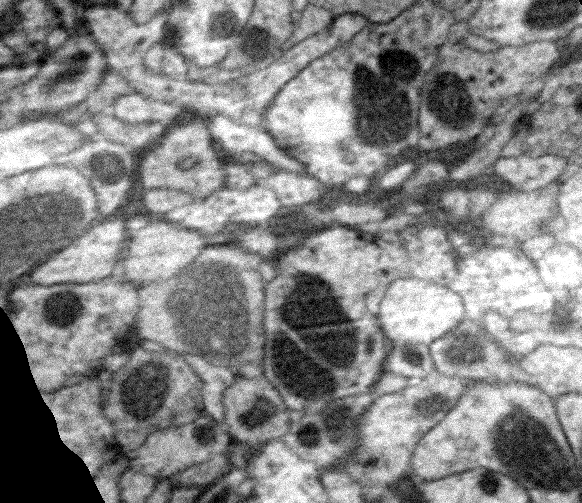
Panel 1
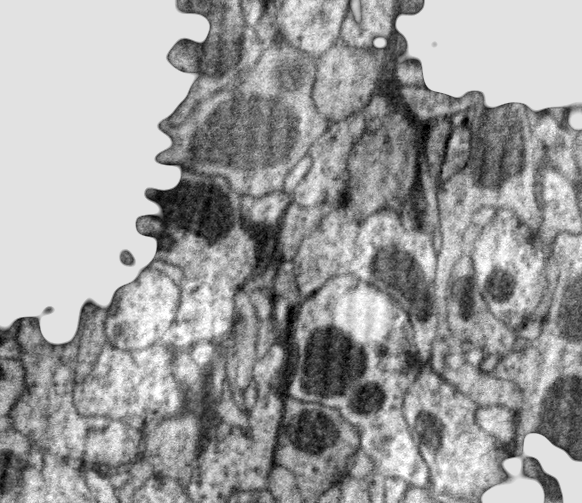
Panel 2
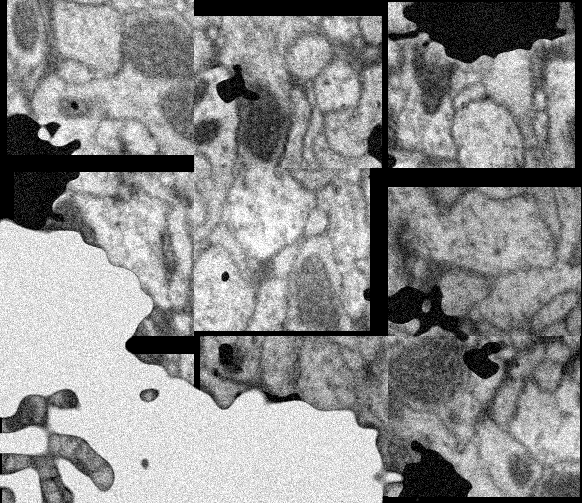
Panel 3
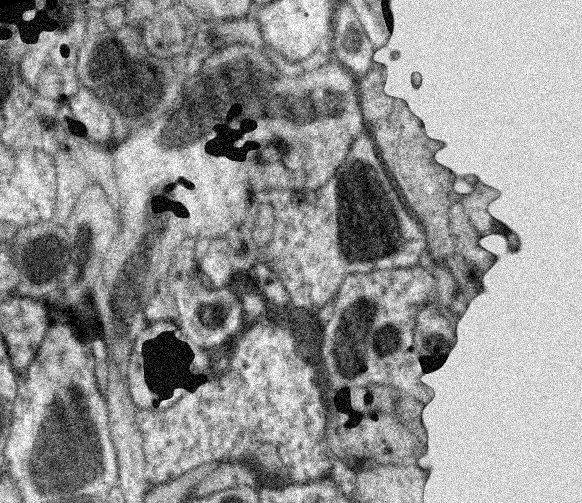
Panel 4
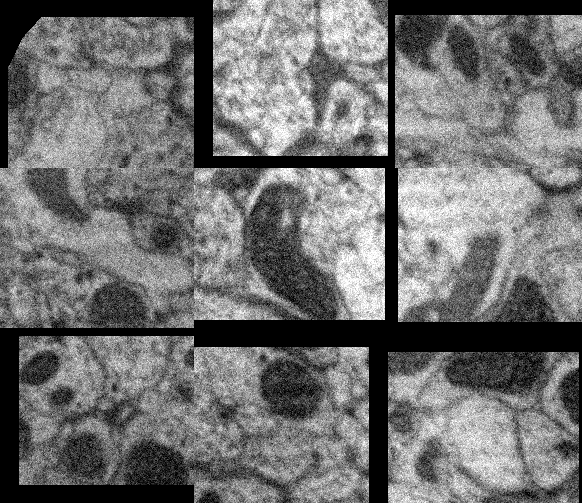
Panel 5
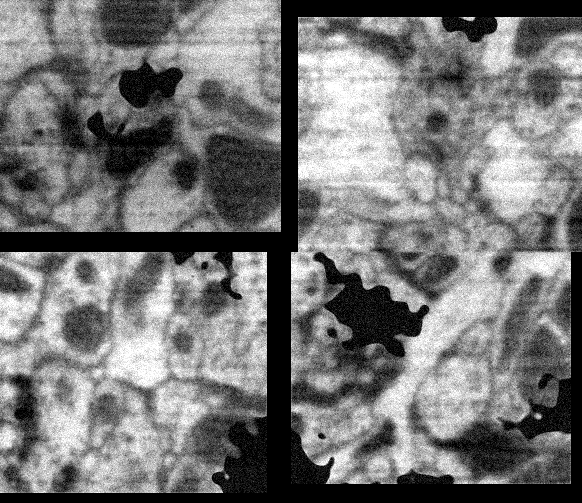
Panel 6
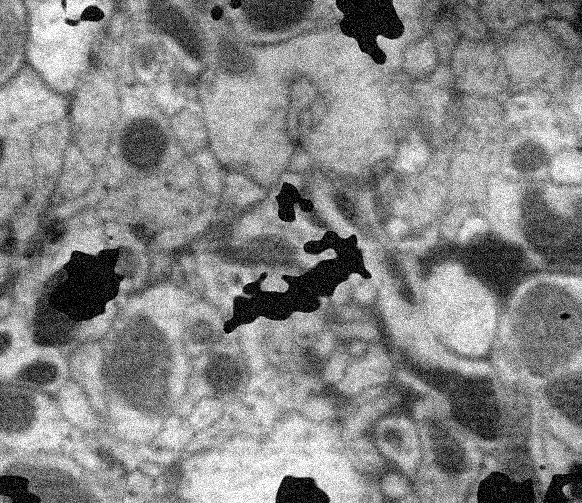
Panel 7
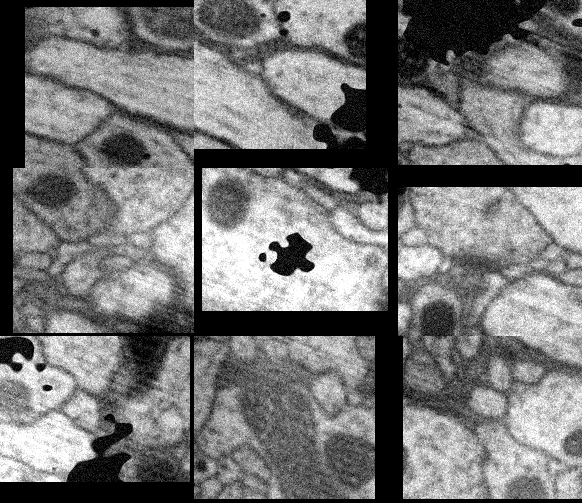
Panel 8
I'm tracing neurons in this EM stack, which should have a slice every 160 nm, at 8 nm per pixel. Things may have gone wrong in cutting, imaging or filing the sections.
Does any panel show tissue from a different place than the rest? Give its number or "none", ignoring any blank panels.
8

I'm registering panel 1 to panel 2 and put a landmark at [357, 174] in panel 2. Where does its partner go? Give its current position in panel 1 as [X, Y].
[212, 197]

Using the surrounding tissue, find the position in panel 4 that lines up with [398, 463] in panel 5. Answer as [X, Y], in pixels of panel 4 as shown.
[382, 36]

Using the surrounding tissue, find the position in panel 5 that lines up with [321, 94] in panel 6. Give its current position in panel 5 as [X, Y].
[429, 227]

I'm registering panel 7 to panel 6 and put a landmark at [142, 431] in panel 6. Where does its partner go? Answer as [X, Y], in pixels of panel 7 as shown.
[161, 245]

